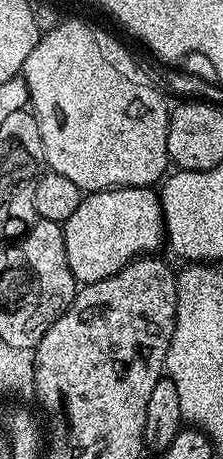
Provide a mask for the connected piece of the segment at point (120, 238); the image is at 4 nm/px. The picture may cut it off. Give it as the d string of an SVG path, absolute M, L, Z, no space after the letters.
M154 187L145 188L107 188L104 192L84 195L81 206L74 214L69 214L63 223L65 254L69 258L69 270L80 285L101 282L116 276L125 265L141 256L158 253L159 243L165 240L162 202L160 193Z

